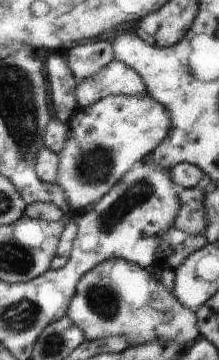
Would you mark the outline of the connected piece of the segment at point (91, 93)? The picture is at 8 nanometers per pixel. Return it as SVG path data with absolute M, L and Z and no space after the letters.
M114 59L95 77L85 78L77 83L75 95L79 106L87 107L106 95L142 96L148 94L140 75L123 62Z

